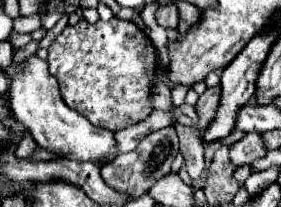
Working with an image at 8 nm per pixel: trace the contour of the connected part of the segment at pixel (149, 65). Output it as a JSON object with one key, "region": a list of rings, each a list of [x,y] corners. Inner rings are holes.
{"region":[[[114,17],[108,23],[98,21],[90,25],[88,21],[80,21],[74,27],[66,27],[62,35],[48,49],[48,69],[58,79],[60,93],[66,105],[76,109],[80,115],[84,115],[90,123],[98,127],[120,131],[134,125],[136,121],[146,119],[154,111],[152,85],[158,75],[156,49],[148,39],[148,35],[132,21],[120,21]]]}

